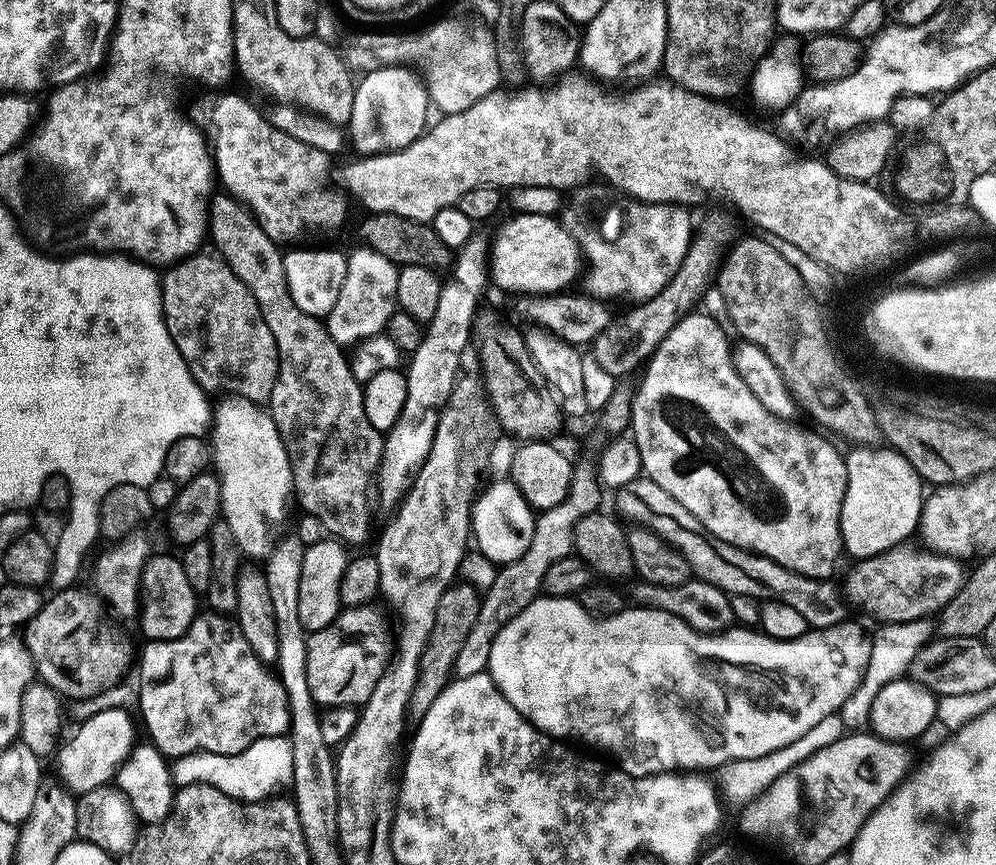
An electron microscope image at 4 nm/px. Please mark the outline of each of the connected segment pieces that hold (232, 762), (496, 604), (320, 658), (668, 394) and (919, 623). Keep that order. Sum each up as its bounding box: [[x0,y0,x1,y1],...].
[[171,735,292,800],[451,482,590,678],[306,608,377,708],[630,310,848,580],[838,619,934,730]]

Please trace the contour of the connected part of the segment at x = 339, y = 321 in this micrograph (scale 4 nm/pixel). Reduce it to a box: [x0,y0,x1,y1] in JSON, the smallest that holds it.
[324,247,399,346]

